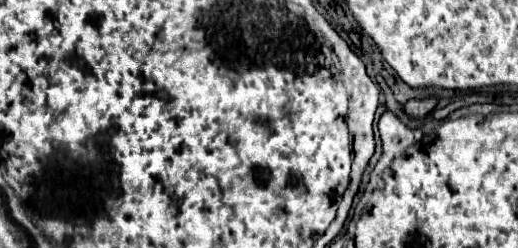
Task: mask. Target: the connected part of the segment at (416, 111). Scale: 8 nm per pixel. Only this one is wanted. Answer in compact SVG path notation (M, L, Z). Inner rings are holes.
M411 99L404 105L405 112L411 119L425 119L435 109L435 99Z

